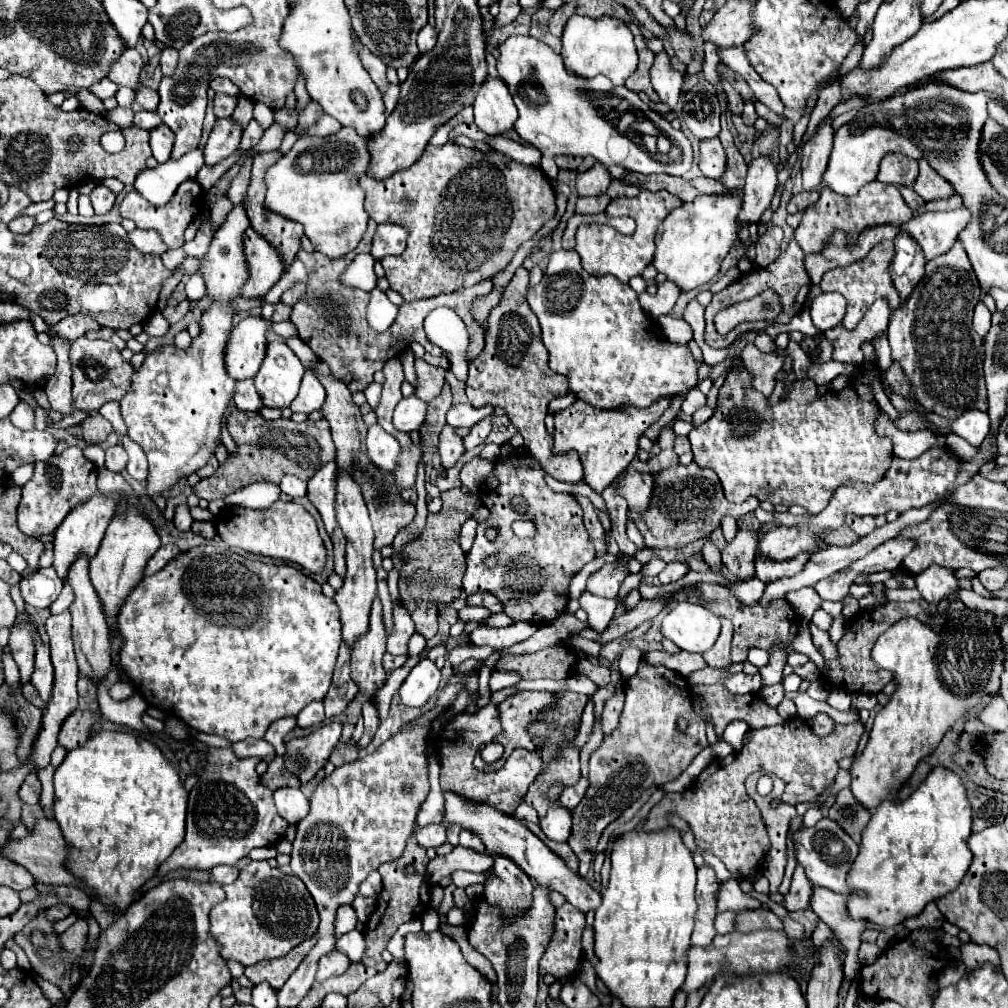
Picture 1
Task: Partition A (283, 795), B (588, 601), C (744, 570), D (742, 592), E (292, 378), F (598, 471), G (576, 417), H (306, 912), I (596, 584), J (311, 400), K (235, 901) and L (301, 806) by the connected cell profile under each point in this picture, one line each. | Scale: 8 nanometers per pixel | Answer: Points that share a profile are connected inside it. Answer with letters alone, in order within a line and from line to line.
A L
B
C
D
E
F G
H K
I
J

